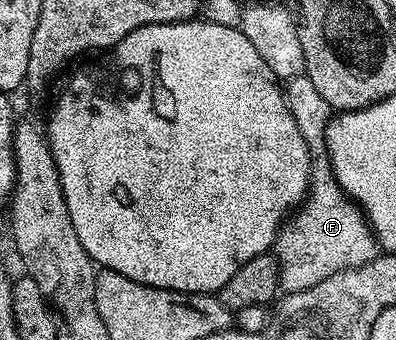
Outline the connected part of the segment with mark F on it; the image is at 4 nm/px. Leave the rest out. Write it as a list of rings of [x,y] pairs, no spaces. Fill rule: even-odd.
[[[306,74],[295,76],[288,80],[284,86],[287,105],[297,123],[298,130],[302,133],[302,138],[307,142],[309,152],[314,155],[311,178],[308,183],[308,193],[304,197],[303,203],[293,213],[293,216],[281,227],[280,233],[272,247],[273,255],[279,265],[280,286],[285,293],[301,292],[316,286],[330,275],[341,273],[342,270],[354,269],[358,266],[366,265],[375,260],[379,255],[380,247],[376,241],[376,236],[372,228],[365,219],[364,213],[357,207],[355,201],[349,200],[342,191],[340,183],[332,172],[332,165],[329,157],[324,155],[327,149],[327,128],[331,123],[332,109],[329,103],[315,89]]]

